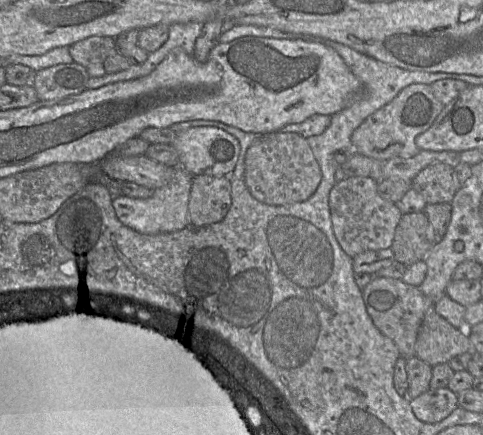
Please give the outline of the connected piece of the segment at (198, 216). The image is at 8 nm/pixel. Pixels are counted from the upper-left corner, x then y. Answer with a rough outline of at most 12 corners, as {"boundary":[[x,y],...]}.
{"boundary":[[193,176],[189,225],[222,221],[231,207],[229,177]]}

